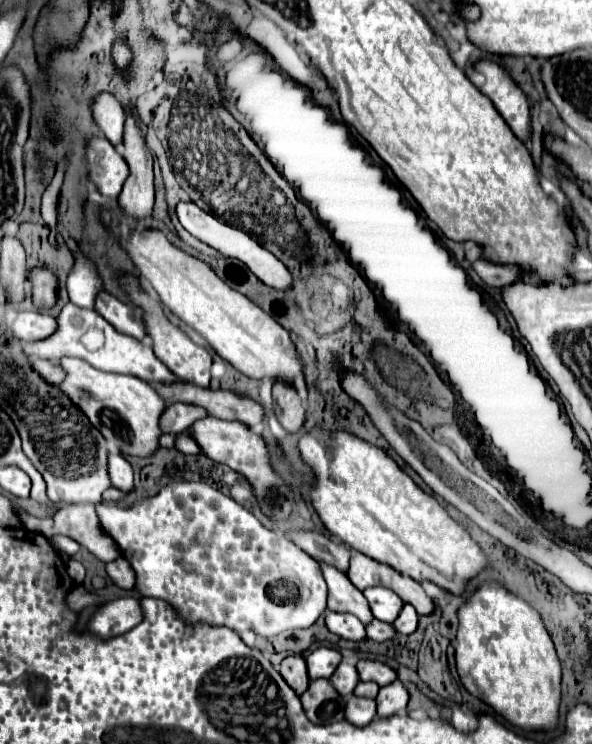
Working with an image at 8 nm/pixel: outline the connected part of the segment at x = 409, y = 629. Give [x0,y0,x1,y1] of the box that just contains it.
[394,605,418,635]

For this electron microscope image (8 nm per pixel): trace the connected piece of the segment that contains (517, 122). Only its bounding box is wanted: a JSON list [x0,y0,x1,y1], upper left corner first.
[478,61,530,139]

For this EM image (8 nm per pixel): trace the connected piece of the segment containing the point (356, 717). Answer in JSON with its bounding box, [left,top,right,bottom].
[344,697,376,725]

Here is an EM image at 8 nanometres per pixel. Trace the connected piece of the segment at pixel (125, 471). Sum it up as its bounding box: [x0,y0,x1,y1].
[108,455,134,493]

